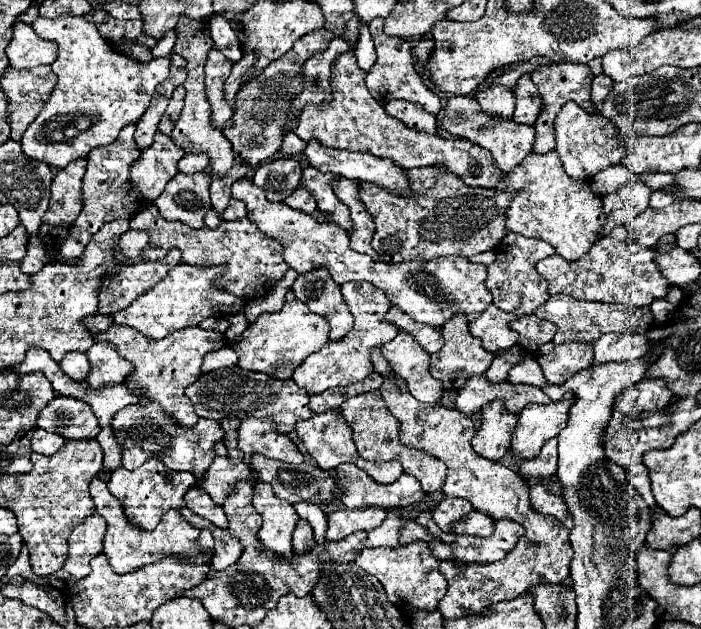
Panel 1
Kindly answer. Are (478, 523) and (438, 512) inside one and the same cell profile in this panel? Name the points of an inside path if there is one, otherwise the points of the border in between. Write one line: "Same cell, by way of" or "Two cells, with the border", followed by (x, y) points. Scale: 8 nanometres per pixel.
Two cells, with the border (452, 533), (452, 524), (455, 524), (458, 520), (460, 520), (460, 518), (467, 516), (470, 512), (472, 512), (473, 509)

